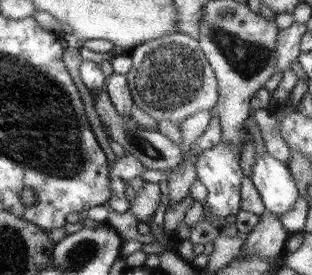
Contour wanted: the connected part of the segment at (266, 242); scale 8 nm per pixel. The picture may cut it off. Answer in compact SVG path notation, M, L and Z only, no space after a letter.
M266 213L253 231L247 234L237 258L251 254L264 258L275 257L283 252L288 237L289 232L282 226L280 217Z

